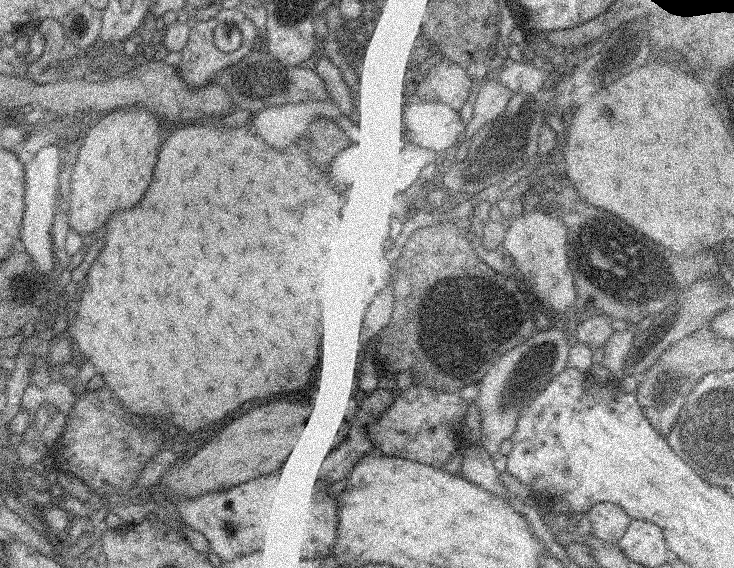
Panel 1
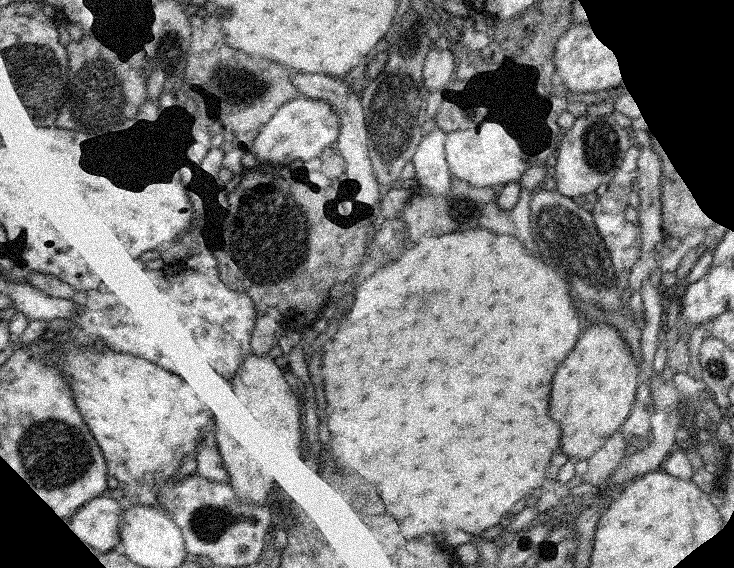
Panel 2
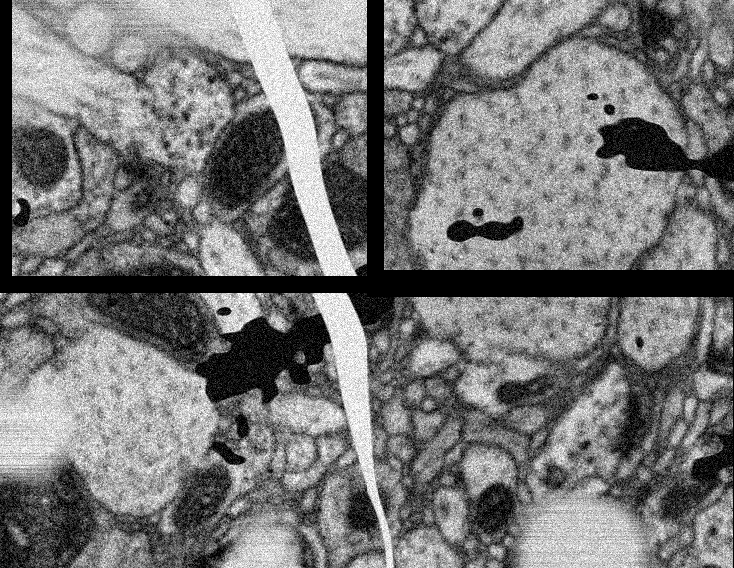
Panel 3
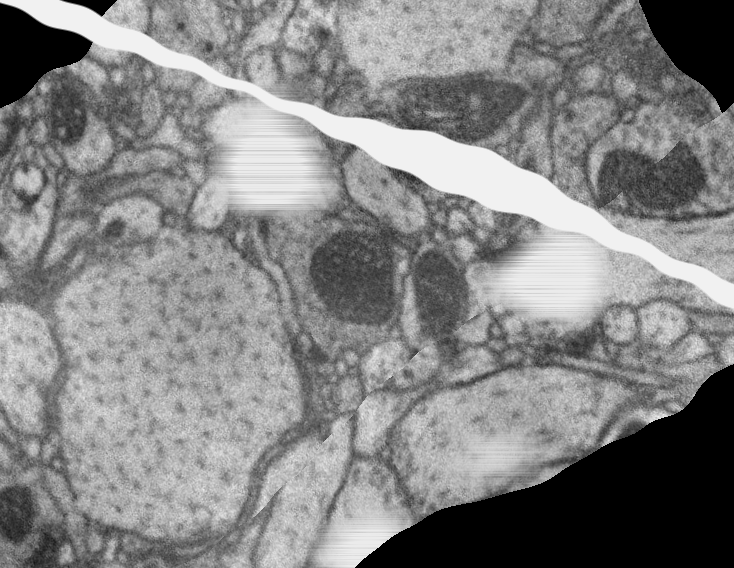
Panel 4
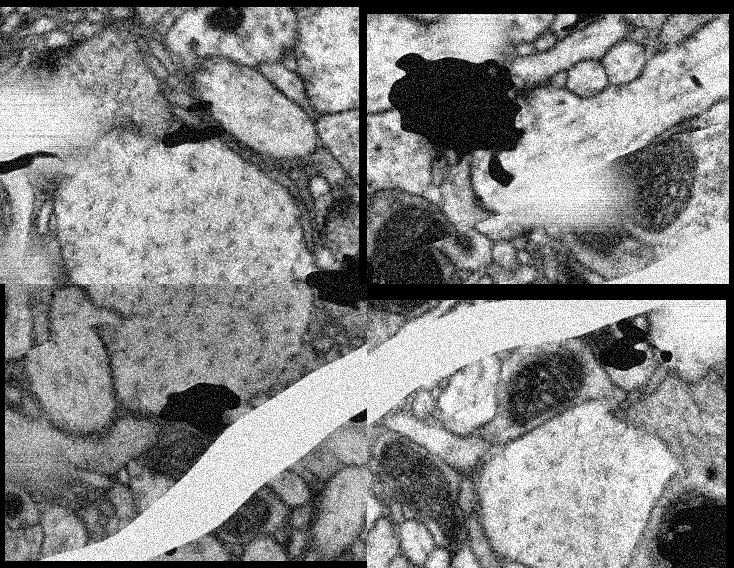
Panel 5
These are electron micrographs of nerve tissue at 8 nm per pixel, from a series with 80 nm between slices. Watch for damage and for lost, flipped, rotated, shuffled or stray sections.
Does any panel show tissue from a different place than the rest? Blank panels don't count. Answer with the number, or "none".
none

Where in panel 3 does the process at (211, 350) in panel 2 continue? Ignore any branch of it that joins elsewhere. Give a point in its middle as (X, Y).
(357, 113)

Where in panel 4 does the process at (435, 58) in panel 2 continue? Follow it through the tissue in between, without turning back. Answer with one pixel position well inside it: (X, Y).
(262, 72)

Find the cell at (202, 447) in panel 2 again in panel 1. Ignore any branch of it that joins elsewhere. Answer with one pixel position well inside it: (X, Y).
(335, 465)

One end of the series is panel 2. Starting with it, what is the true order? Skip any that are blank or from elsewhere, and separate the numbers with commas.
2, 5, 1, 4, 3

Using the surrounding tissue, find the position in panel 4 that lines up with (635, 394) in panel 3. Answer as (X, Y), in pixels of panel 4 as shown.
(3, 286)

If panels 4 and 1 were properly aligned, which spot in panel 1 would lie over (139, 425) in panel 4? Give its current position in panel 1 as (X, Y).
(168, 301)

